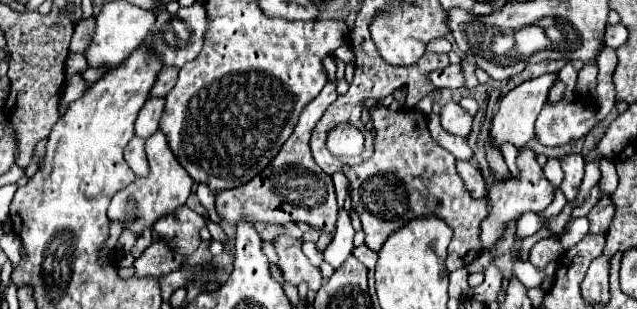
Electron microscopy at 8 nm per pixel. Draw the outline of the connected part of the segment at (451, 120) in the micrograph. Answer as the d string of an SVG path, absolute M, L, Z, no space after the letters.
M450 101L440 111L440 123L446 131L450 131L454 135L460 135L460 137L468 137L470 127L472 127L472 117L458 103Z

